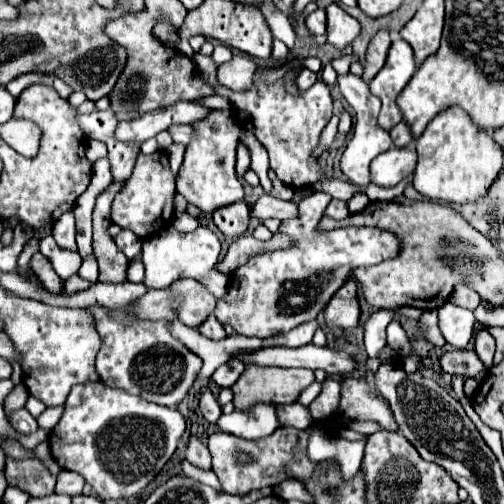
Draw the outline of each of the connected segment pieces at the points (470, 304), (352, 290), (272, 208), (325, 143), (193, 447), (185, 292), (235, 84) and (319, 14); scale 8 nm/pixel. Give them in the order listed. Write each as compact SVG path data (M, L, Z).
M457 285L457 289L453 289L451 293L451 301L457 303L459 307L475 309L481 299L477 297L477 291L473 291L469 285Z
M349 279L341 291L333 295L325 309L325 323L327 327L335 333L337 329L341 331L353 331L359 325L359 299L357 299L357 281Z
M261 195L253 205L251 205L251 215L257 219L267 219L267 217L277 217L277 219L289 219L297 215L297 205L291 201L283 201L271 195Z
M334 115L330 119L329 123L326 125L325 129L322 131L319 149L317 149L317 155L321 155L331 146L338 132L339 121L340 121L339 116Z
M191 437L191 441L189 441L185 457L187 457L187 461L191 465L195 465L199 469L205 469L205 471L213 469L211 467L211 453L209 453L209 449L199 439L195 439L195 437Z
M181 279L175 281L169 287L175 293L177 299L177 319L187 325L187 327L197 327L205 321L207 315L213 313L215 307L215 297L199 283L193 279Z
M233 55L233 59L225 65L221 65L217 69L217 83L225 89L233 89L235 93L241 91L249 91L251 89L251 81L253 81L253 73L255 73L257 65L255 59L251 59L249 55Z
M323 9L313 11L307 17L307 25L309 25L309 31L313 35L325 35L325 27L327 27L327 15L325 15L325 11Z

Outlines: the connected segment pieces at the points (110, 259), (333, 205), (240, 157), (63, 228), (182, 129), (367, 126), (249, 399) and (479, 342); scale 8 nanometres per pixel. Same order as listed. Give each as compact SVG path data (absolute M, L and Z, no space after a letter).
M113 181L103 193L99 193L95 211L93 211L93 253L99 261L99 281L105 281L105 283L125 281L125 275L127 275L129 259L123 253L119 253L113 237L107 233L107 227L111 225L109 209L111 209L113 197L121 189L123 189L123 183Z
M331 199L331 203L329 203L327 209L325 209L325 215L333 217L333 219L345 219L345 217L349 215L347 201L341 201L341 199Z
M243 143L237 145L237 175L241 179L241 175L249 169L249 151Z
M71 211L63 213L57 223L53 225L53 239L57 241L57 245L61 249L67 249L67 251L77 251L77 245L75 245L75 217Z
M175 125L169 129L169 133L173 135L173 141L183 143L183 145L187 145L195 137L195 131L191 125Z
M345 75L345 77L337 77L337 83L339 83L339 89L343 93L343 97L347 99L347 103L353 107L355 111L355 117L357 117L357 123L355 123L355 133L353 133L353 139L349 141L343 157L341 157L341 171L347 175L347 179L353 183L353 185L359 185L361 189L367 187L371 183L371 171L369 171L369 163L383 151L387 151L389 147L393 147L393 141L391 141L391 135L389 131L381 129L377 125L377 117L379 117L379 111L381 111L381 101L369 91L369 85L361 79L361 77L355 77L355 75Z
M245 367L245 373L237 379L233 389L233 405L237 411L247 411L257 403L295 403L297 397L315 381L309 369L281 369L281 367Z
M479 329L479 331L475 331L475 353L479 355L479 359L481 359L487 367L493 365L495 339L489 335L487 329Z

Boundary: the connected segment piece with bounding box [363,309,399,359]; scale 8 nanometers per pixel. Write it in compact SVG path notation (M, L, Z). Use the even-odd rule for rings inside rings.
M379 309L365 321L363 325L364 345L366 353L371 359L377 359L381 349L387 345L385 327L397 317L399 317L397 309Z

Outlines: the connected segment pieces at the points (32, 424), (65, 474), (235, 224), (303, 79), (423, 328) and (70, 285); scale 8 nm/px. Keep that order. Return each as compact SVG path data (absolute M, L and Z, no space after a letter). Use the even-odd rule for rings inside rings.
M19 409L19 411L13 411L7 415L9 417L9 423L13 425L13 429L22 435L28 435L37 431L37 421L29 415L29 411L25 409Z
M61 471L57 477L57 485L55 485L55 493L63 493L69 497L75 497L83 491L85 479L79 473L73 471Z
M237 201L233 205L227 205L225 209L217 209L213 213L213 221L223 235L235 239L247 231L249 205L245 201Z
M301 69L301 73L297 75L297 87L299 87L301 91L305 91L305 89L309 89L317 80L317 73L309 69Z
M431 309L423 311L421 317L419 317L419 321L417 321L417 327L419 327L419 331L421 331L421 335L423 335L425 341L429 341L433 345L439 345L439 347L445 345L445 339L441 335L439 327L437 327L437 311L435 309L433 311Z
M73 275L71 279L67 279L65 281L65 289L67 289L67 293L79 293L79 291L85 291L85 289L89 289L93 285L93 281L87 281L87 279L81 279L79 275Z

